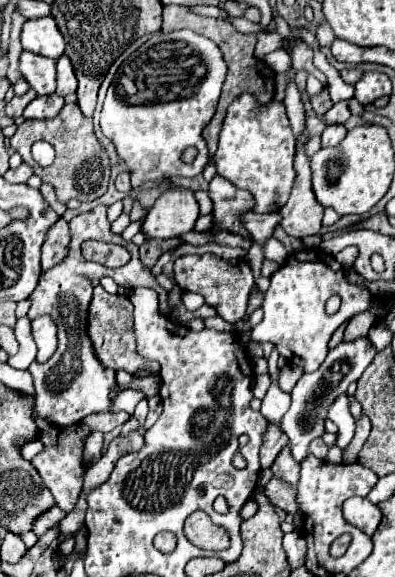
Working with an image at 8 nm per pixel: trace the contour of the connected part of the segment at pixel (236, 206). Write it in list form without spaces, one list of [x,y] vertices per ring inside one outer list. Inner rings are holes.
[[[218,174],[214,176],[214,180],[210,182],[208,194],[212,198],[214,210],[212,210],[212,228],[210,232],[230,232],[230,234],[240,234],[242,238],[250,240],[254,244],[252,234],[248,234],[248,230],[242,226],[240,222],[240,214],[250,212],[254,206],[254,198],[248,192],[238,192],[238,188],[222,178],[218,178]]]

